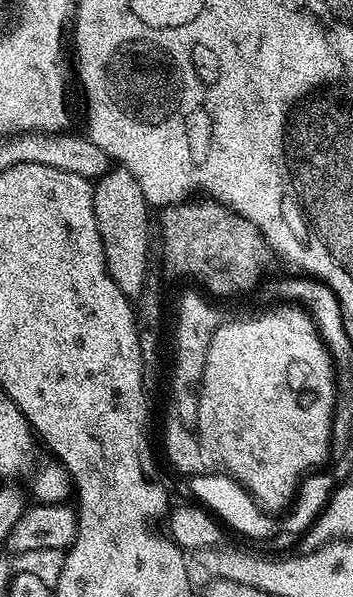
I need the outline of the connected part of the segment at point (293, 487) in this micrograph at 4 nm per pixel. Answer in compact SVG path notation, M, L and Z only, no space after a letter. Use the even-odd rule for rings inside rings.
M299 306L279 307L283 308L268 316L259 316L256 320L232 319L220 325L209 342L208 356L205 358L208 363L205 400L211 398L209 428L211 432L221 434L221 446L213 444L213 436L205 434L207 446L211 453L232 468L229 476L246 488L252 499L268 514L282 513L294 501L304 477L318 469L323 459L328 459L333 405L337 399L334 383L316 383L313 390L305 390L302 396L287 385L287 368L309 366L310 372L318 377L321 372L319 360L326 361L329 355L308 312ZM225 430L227 448L223 448Z

